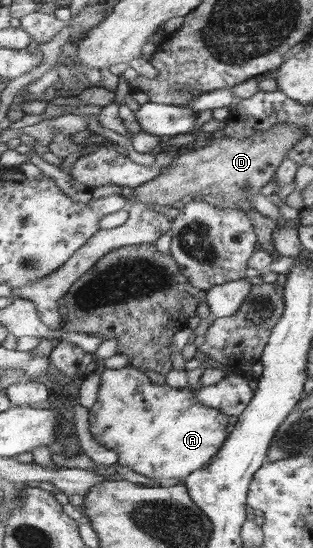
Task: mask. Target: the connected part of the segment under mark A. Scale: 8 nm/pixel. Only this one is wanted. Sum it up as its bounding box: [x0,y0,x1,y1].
[89,365,230,485]

